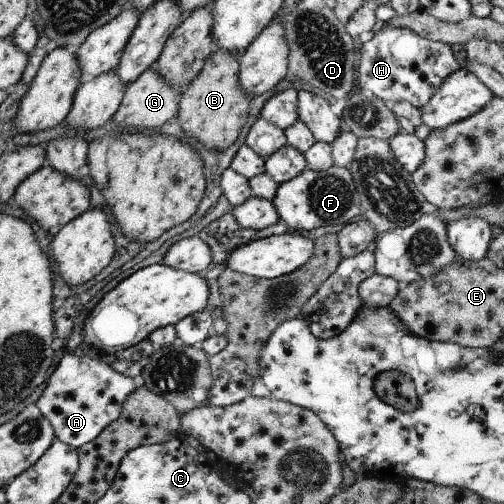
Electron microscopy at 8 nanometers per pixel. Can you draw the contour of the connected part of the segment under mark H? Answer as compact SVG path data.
M381 28L361 44L357 64L357 86L383 102L405 100L420 109L437 92L445 76L461 68L449 45L415 34L408 28Z

